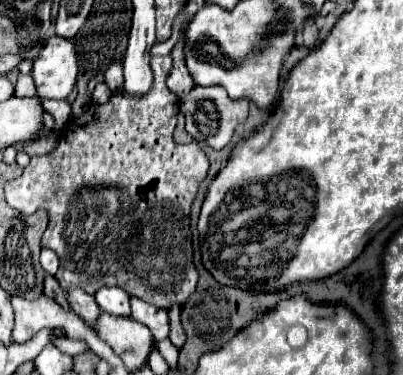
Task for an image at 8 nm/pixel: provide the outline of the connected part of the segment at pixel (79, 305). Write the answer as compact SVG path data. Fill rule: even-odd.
M67 291L67 299L71 303L71 309L87 323L87 325L95 325L97 319L101 317L101 307L97 305L97 301L87 295L85 291Z

